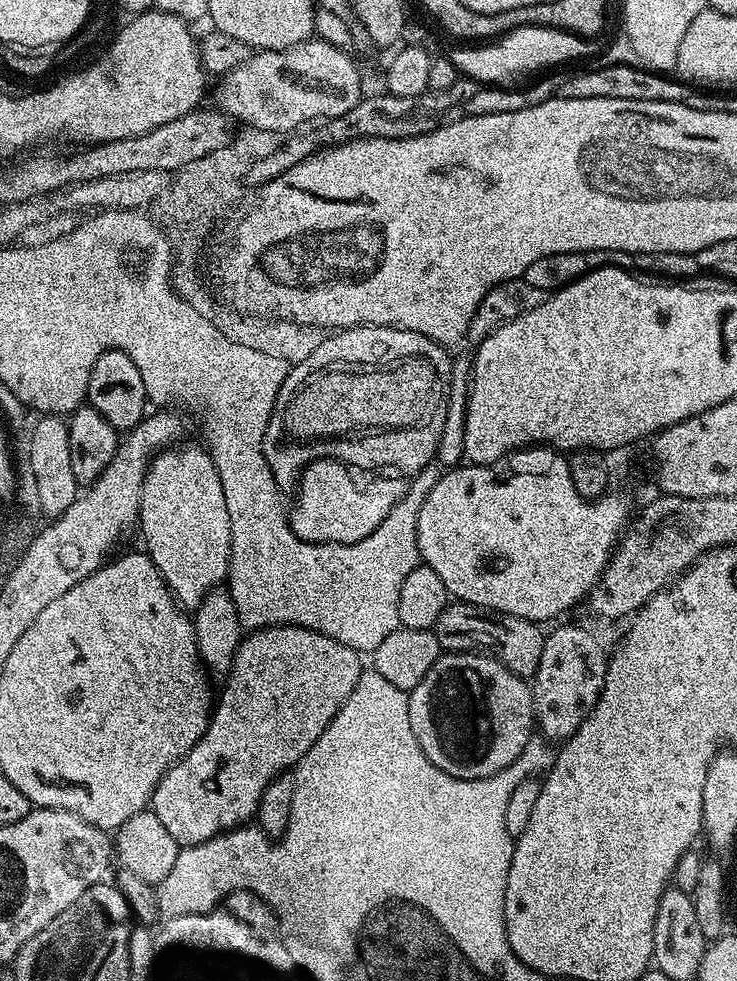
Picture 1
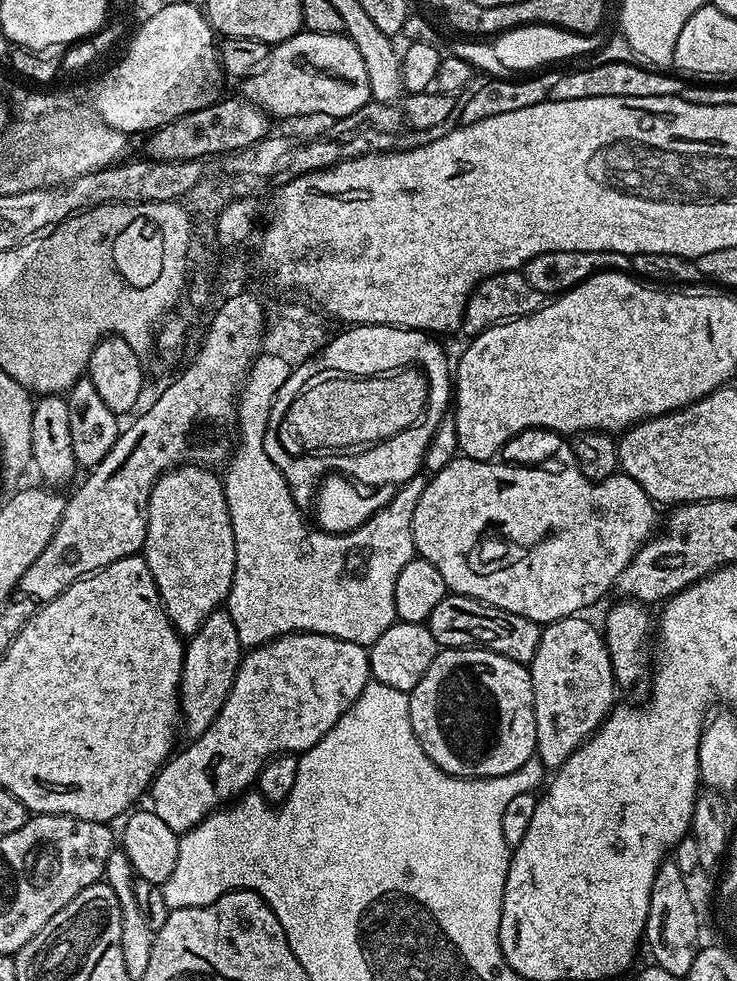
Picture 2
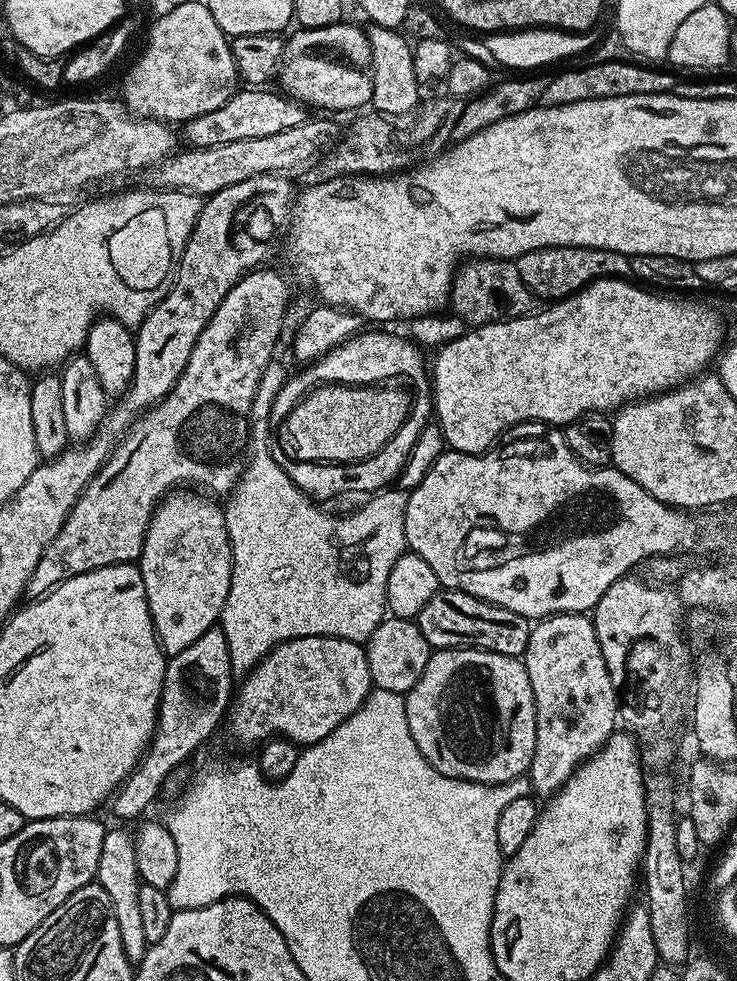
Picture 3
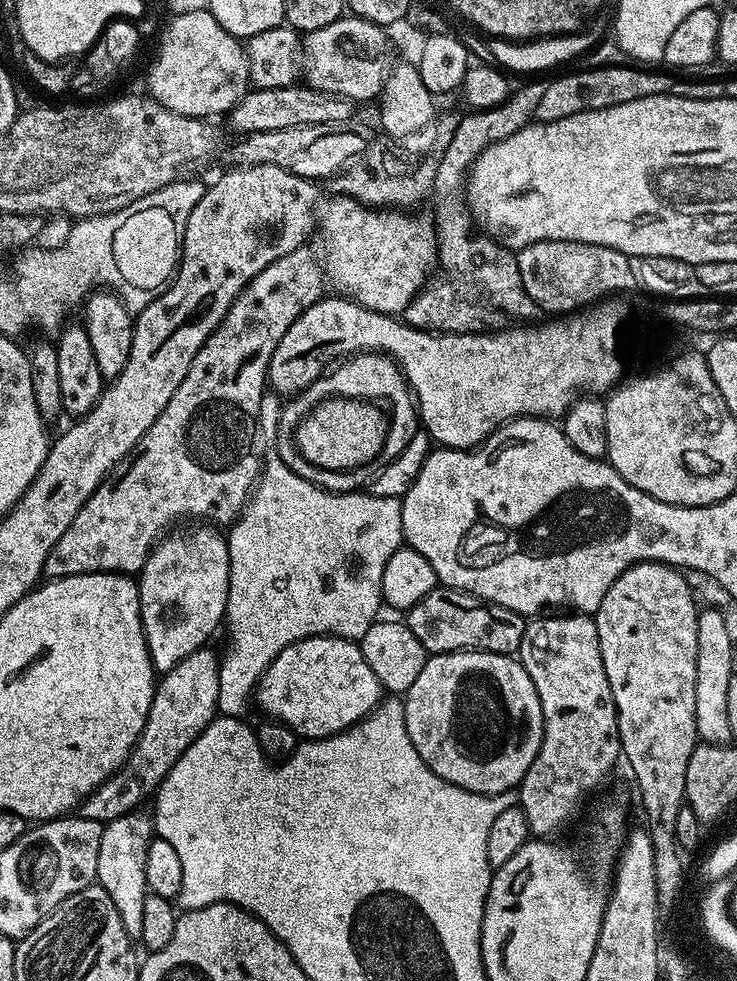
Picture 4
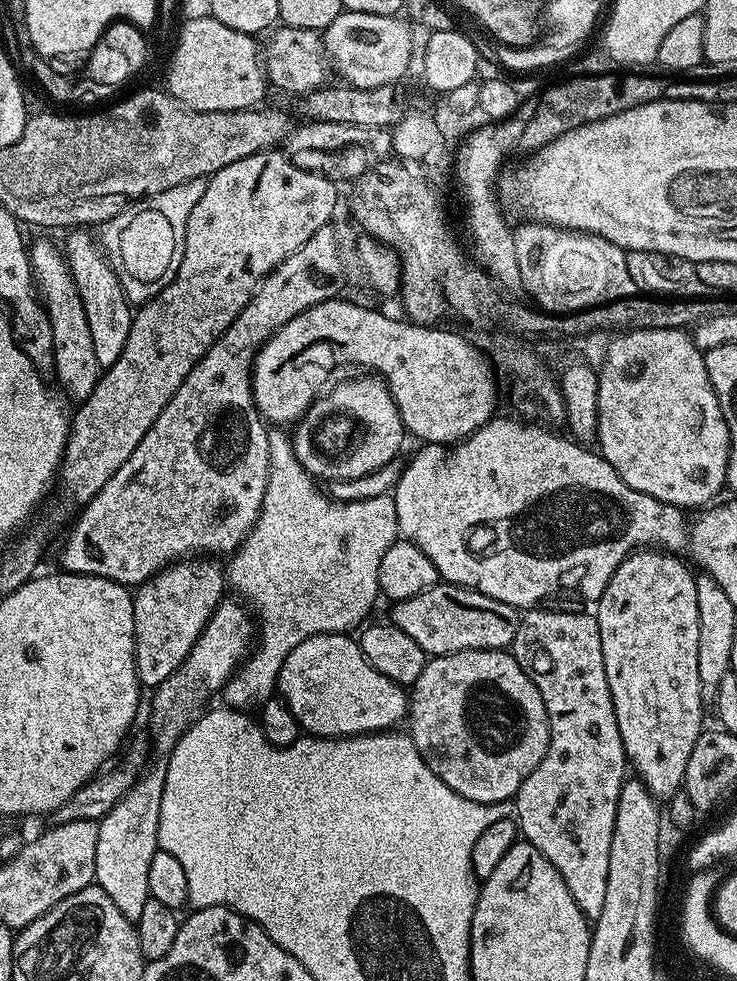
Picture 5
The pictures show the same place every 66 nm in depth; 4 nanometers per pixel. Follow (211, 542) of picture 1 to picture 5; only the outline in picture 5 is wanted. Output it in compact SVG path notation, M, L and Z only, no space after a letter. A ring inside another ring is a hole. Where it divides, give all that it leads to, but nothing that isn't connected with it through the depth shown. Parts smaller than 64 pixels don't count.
M185 558L155 572L135 589L132 605L136 649L132 656L136 660L136 677L145 689L156 689L182 666L212 611L220 605L226 592L226 572L211 562L216 563L208 558Z

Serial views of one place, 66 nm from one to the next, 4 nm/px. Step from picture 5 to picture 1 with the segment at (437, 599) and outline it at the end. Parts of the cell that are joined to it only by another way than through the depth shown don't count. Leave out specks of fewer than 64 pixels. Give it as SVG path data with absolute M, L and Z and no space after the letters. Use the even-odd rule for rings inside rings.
M449 602L442 610L434 629L441 649L448 652L487 654L510 669L515 676L531 678L542 662L545 629L537 621L518 618L514 614L495 612L493 608L479 608L477 604Z

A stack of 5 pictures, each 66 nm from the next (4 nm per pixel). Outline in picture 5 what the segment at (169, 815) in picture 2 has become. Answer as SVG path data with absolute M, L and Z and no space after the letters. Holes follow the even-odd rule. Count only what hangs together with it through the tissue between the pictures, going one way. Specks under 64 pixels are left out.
M339 632L308 636L306 642L298 642L298 646L286 654L286 662L282 662L282 670L276 677L276 686L279 699L287 703L290 714L294 714L301 729L316 738L380 734L395 729L399 725L396 723L407 717L410 703L409 693L386 678L386 674L378 674L378 670L366 662L359 643L351 635Z

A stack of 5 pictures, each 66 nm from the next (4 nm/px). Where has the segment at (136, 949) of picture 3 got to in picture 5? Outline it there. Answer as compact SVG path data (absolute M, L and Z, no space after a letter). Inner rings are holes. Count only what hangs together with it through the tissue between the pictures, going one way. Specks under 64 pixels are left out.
M167 763L145 767L134 786L98 821L98 854L95 887L100 888L122 910L127 920L142 918L142 910L150 898L150 858L158 851L158 822L162 814L162 794Z

